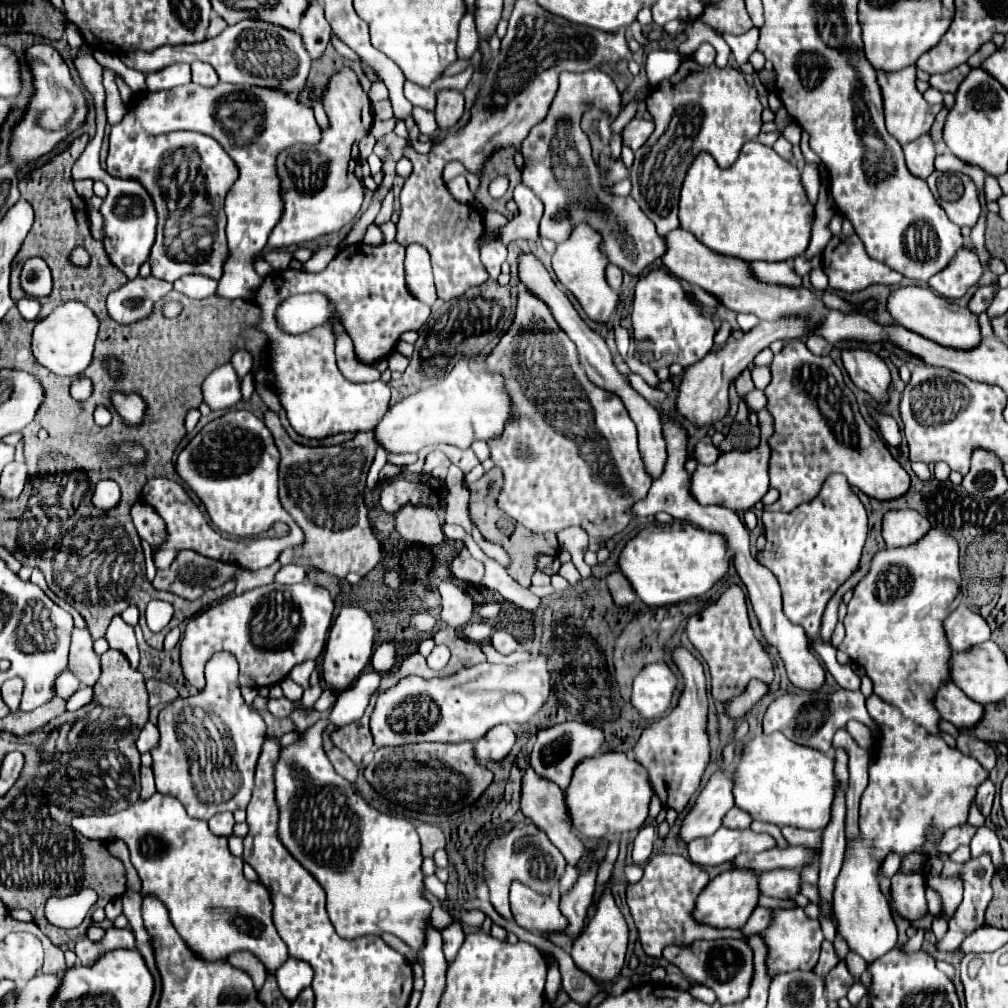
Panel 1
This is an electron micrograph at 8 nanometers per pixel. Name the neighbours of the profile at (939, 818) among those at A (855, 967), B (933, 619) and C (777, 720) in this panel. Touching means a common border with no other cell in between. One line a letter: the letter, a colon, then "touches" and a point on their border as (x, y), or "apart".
A: touches (859, 955)
B: touches (904, 717)
C: touches (873, 720)

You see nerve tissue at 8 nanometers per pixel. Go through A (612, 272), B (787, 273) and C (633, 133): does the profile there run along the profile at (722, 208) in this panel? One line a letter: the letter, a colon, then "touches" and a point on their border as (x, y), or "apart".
A: apart
B: touches (770, 261)
C: apart

